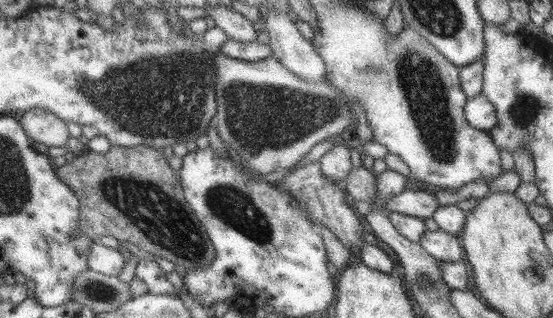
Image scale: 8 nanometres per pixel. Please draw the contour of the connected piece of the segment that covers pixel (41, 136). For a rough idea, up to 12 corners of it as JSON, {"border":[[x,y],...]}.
{"border":[[44,108],[17,116],[25,134],[47,147],[65,147],[65,121]]}

